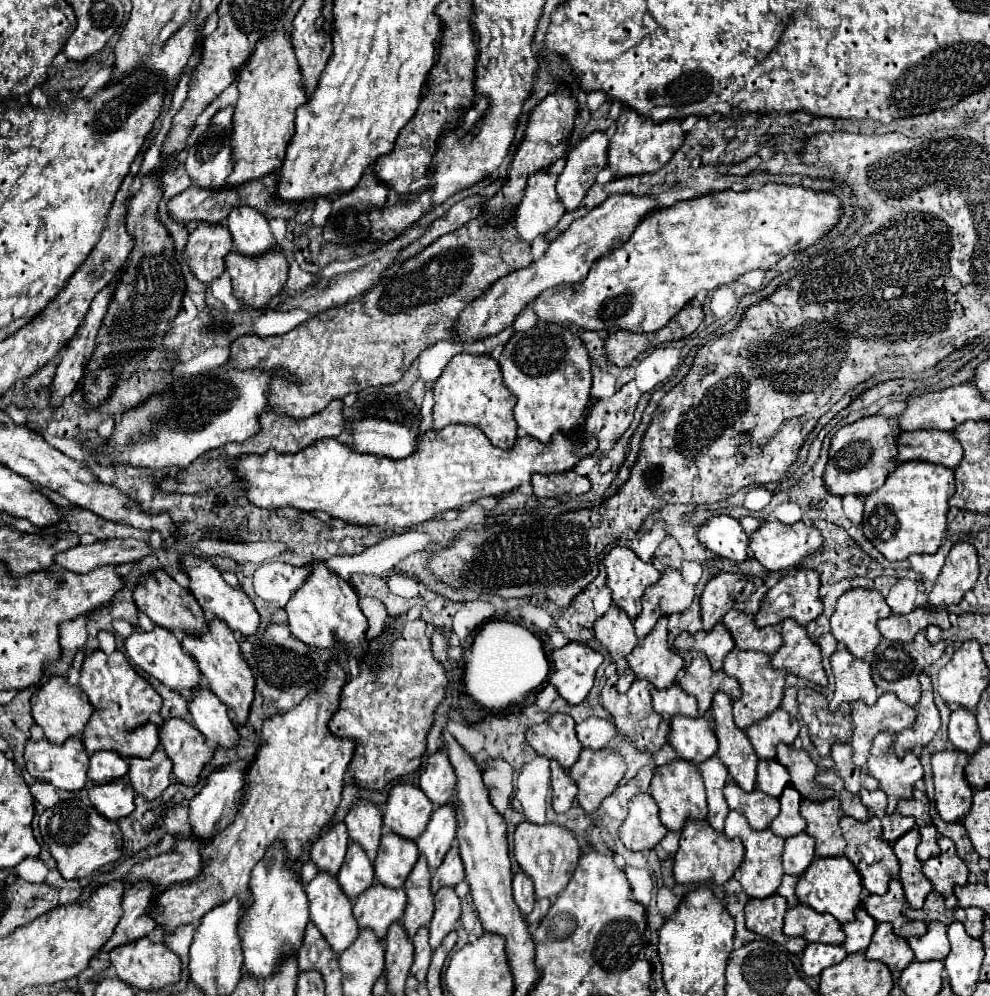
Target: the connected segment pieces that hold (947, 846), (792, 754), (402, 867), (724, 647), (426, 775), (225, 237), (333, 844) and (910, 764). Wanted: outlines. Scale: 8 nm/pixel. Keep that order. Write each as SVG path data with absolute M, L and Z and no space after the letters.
M947 837L939 839L941 853L923 863L923 873L931 881L933 889L943 895L947 907L957 907L957 899L953 895L953 885L967 883L967 865L957 857L953 841Z
M777 745L777 761L789 769L791 785L809 801L825 801L835 797L833 789L825 789L815 781L817 765L807 755L805 749L795 749L793 745Z
M385 831L375 859L375 877L387 887L403 887L407 875L417 863L419 851L415 841L397 837L397 833Z
M717 623L711 631L697 631L697 633L677 635L675 637L675 647L677 649L703 651L709 657L711 667L715 671L719 671L721 665L723 665L725 655L735 649L735 641L733 641L729 629L723 623Z
M435 751L427 759L427 767L421 773L421 789L435 807L451 803L455 791L455 771L447 757L447 751Z
M199 223L189 235L183 257L199 281L211 283L225 271L225 255L231 249L233 239L227 225Z
M335 823L333 827L323 829L323 833L315 839L311 861L319 867L319 871L337 875L345 859L347 843L349 843L349 835L345 823Z
M885 731L877 733L873 739L867 769L889 797L887 813L895 811L899 799L913 797L913 785L923 777L919 757L913 751L897 757L893 751L893 737Z

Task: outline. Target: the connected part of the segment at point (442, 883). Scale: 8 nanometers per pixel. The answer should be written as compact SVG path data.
M457 841L453 843L453 847L449 849L449 853L445 855L441 867L433 873L433 879L431 879L431 891L439 891L441 887L447 887L447 885L457 885L459 881L465 879L465 867L463 867L463 861L461 861L461 855L459 855L459 845Z

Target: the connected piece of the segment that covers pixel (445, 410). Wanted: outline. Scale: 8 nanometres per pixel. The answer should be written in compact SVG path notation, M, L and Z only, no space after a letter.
M459 353L443 369L433 387L433 429L439 431L453 423L479 427L499 449L513 447L517 439L517 423L513 419L515 395L503 385L499 363L491 355Z

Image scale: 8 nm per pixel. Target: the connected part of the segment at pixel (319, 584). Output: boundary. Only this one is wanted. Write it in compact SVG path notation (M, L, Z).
M313 561L309 565L311 565L309 577L303 581L303 585L295 591L295 595L285 605L289 617L289 631L305 645L317 649L335 649L337 645L345 645L347 653L355 651L357 659L361 661L365 653L361 639L363 633L367 631L367 619L359 609L357 593L345 579L329 571L323 561Z

